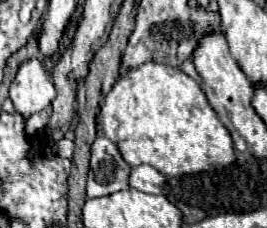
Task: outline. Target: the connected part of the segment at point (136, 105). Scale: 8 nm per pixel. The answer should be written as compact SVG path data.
M145 63L127 75L119 77L113 89L107 93L99 113L99 133L111 137L119 145L123 159L129 165L153 165L167 177L205 173L211 167L227 167L235 161L235 147L231 133L219 121L217 113L209 105L203 89L195 79L185 75L181 69L159 63Z

